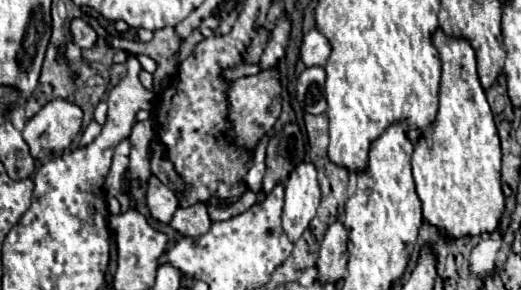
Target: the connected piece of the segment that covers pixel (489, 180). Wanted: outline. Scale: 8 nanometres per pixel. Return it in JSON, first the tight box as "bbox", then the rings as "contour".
{"bbox":[412,30,504,240],"contour":[[[442,30],[434,32],[434,46],[442,60],[440,82],[440,108],[434,124],[422,134],[412,154],[412,174],[416,182],[416,194],[422,202],[422,216],[428,224],[436,226],[442,236],[456,240],[462,236],[480,236],[494,232],[504,214],[504,192],[500,178],[500,138],[494,124],[492,110],[476,74],[476,56],[468,40],[446,36]]]}

